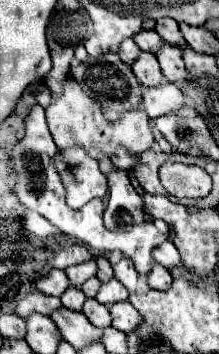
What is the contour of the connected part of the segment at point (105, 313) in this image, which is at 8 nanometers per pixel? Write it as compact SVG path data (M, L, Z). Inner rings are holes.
M87 299L85 305L83 305L83 313L87 315L87 319L95 325L95 327L107 327L111 325L111 315L109 315L109 309L99 303L97 299Z

